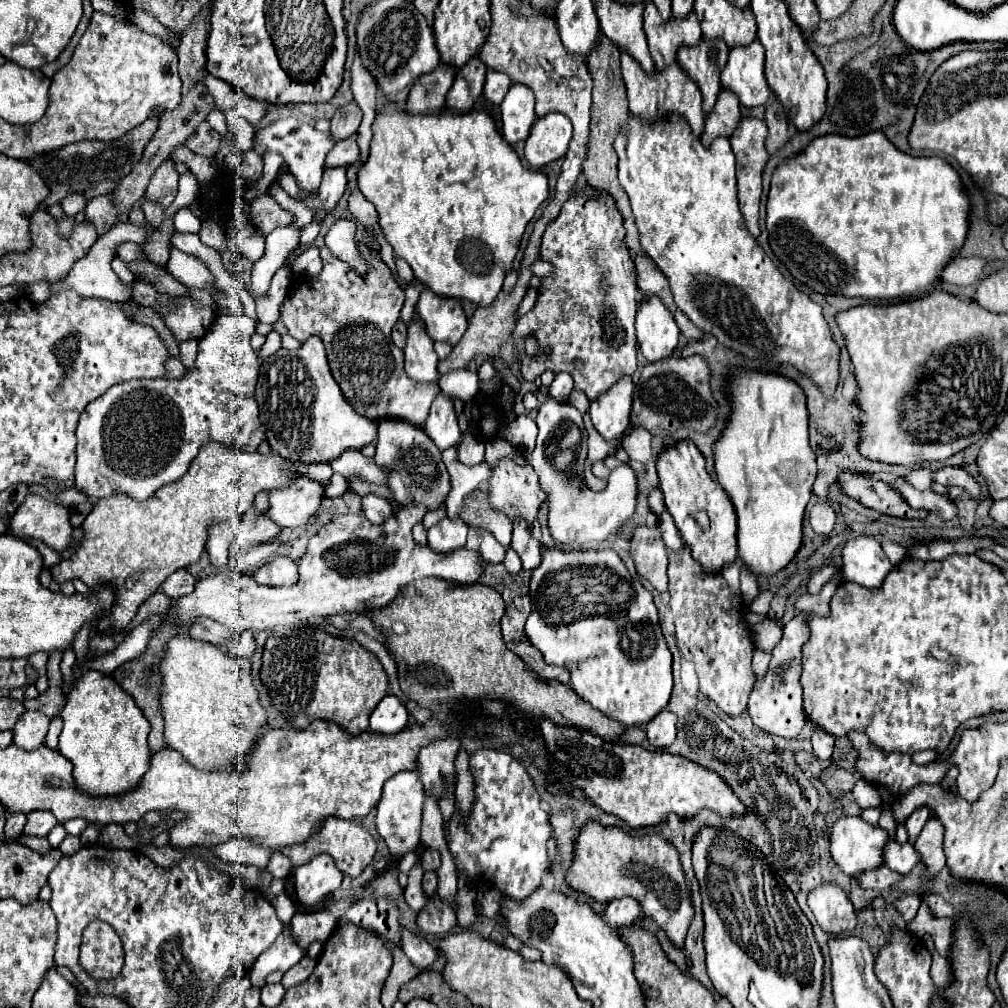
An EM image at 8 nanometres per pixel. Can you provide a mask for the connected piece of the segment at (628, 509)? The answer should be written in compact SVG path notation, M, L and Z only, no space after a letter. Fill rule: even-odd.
M547 400L545 404L539 406L537 412L537 446L535 450L527 456L527 460L531 462L533 470L537 472L543 488L549 494L549 530L555 538L557 544L565 546L565 548L589 548L589 542L595 540L605 540L609 534L617 534L619 528L623 526L623 522L633 516L635 506L637 506L637 478L635 472L621 464L613 470L613 474L609 476L609 482L605 486L603 492L591 492L589 488L581 490L579 488L579 478L569 478L567 470L557 470L553 466L553 458L555 458L555 440L557 440L557 432L563 426L569 424L577 424L579 428L583 428L583 418L579 414L579 410L567 402L557 402L557 400Z

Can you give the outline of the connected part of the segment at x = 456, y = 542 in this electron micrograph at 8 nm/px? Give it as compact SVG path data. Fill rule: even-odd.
M443 518L427 530L427 544L435 552L453 552L465 546L469 526L461 518Z

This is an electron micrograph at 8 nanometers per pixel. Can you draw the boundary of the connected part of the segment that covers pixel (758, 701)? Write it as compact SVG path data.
M805 614L795 616L791 622L783 626L783 638L773 648L773 658L769 662L767 674L755 682L751 696L749 696L749 716L753 724L771 734L771 736L783 736L783 738L797 738L803 726L807 724L807 716L803 710L803 688L799 682L801 674L801 646L807 640L807 622Z

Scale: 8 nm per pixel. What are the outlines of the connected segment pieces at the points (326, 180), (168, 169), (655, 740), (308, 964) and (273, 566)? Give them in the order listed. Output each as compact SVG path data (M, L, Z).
M327 168L323 174L321 190L319 190L319 198L323 202L325 214L317 214L315 216L317 222L323 222L335 210L345 188L347 188L347 168Z
M169 156L153 174L145 194L157 200L161 208L167 208L177 196L177 182L179 182L179 172L175 170L175 160Z
M667 708L661 710L649 724L647 724L647 740L653 748L667 748L673 744L677 730L675 730L677 716Z
M303 956L297 966L293 966L291 970L285 972L281 984L283 984L285 988L291 988L291 986L297 986L297 984L305 982L305 980L311 976L315 964L317 964L317 960L313 960L313 958L309 958L309 956Z
M273 558L265 566L257 568L253 578L265 586L293 586L299 578L297 564L291 558Z

